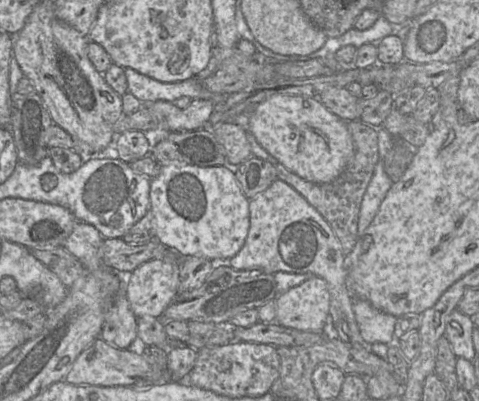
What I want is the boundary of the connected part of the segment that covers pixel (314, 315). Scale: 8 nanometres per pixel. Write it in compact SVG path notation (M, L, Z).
M314 276L299 286L289 289L276 297L276 318L279 325L301 331L322 332L327 325L330 308L330 293L327 282Z

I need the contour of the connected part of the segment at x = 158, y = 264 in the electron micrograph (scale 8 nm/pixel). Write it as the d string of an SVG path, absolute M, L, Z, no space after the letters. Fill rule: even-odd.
M152 259L125 277L125 294L137 318L152 316L163 320L164 311L178 296L179 266L177 260Z

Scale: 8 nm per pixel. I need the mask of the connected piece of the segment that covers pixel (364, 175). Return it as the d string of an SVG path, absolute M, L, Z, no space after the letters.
M360 120L347 121L347 128L353 139L354 155L345 170L332 182L324 184L312 183L291 172L282 164L275 165L278 179L292 186L329 223L341 243L345 256L352 252L357 242L361 202L379 160L377 128Z

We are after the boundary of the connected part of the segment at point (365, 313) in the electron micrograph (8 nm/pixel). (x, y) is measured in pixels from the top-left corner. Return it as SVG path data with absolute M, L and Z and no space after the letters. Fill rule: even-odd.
M354 298L353 311L361 337L368 345L395 343L394 329L397 317L374 308L368 301Z

